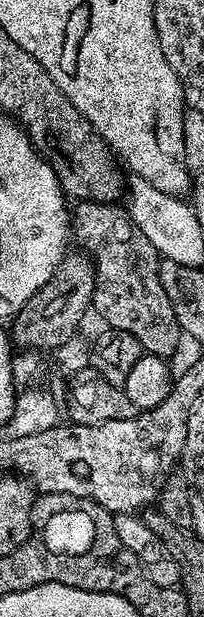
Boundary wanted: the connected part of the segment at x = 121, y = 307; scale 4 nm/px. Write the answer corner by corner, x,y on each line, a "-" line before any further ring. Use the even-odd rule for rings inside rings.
77,201
70,214
70,230
75,241
76,238
80,241
79,249
96,267
91,309
100,313
101,320
108,325
105,327
130,332
147,353
171,359
171,354
180,346
182,331
174,304
170,304
170,296
166,296
166,288
162,288
162,259
154,244
132,223
127,209
111,202

